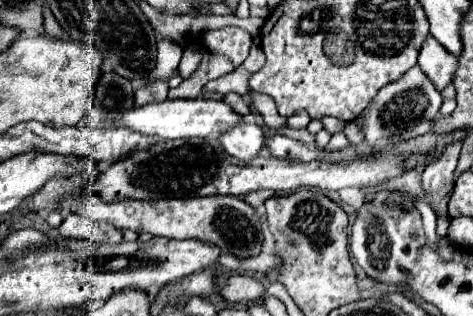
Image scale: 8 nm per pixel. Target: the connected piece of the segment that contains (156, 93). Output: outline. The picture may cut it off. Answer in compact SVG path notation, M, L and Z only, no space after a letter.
M149 82L149 84L143 84L135 90L135 104L149 104L149 102L161 102L167 98L167 82Z

